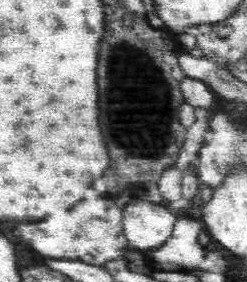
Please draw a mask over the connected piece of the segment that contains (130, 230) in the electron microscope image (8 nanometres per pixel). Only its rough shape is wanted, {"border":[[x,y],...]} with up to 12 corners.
{"border":[[130,200],[122,209],[129,245],[160,246],[178,214],[166,203]]}

